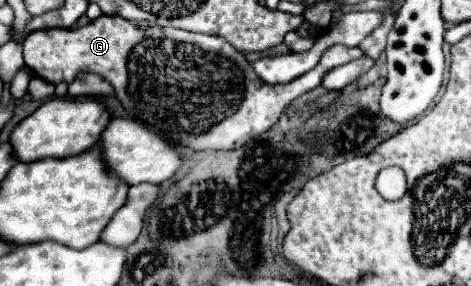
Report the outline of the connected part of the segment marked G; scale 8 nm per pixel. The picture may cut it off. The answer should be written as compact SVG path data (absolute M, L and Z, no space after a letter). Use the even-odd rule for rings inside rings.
M100 16L82 28L38 30L24 40L24 62L38 78L50 84L60 84L60 82L70 84L78 76L78 72L100 74L106 82L114 86L116 98L122 102L130 118L158 130L158 134L168 138L174 146L202 150L202 152L236 150L244 146L252 138L264 134L294 98L320 86L322 76L330 68L348 64L362 56L364 52L360 48L332 46L330 50L322 54L320 62L310 72L302 74L300 78L292 82L268 86L254 74L250 62L220 36L194 34L194 32L186 32L178 28L142 30L120 16Z

